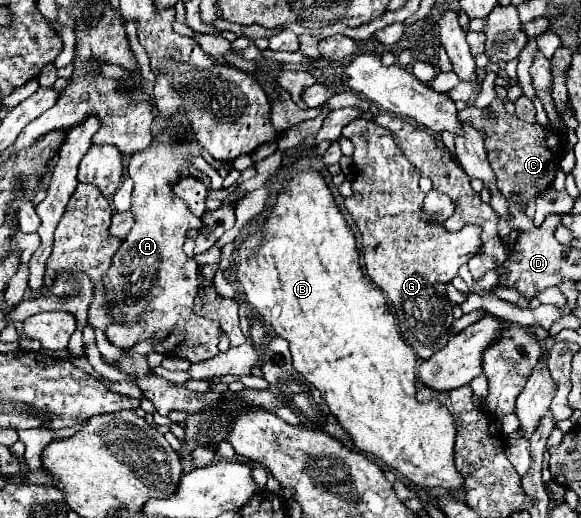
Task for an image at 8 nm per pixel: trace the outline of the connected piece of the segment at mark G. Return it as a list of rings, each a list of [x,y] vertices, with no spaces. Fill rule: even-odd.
[[[353,120],[343,128],[343,134],[355,144],[353,166],[355,176],[351,182],[353,196],[345,198],[345,210],[353,226],[361,234],[363,262],[369,278],[385,292],[391,302],[401,336],[409,340],[417,356],[423,360],[431,358],[449,340],[449,328],[453,324],[453,304],[447,298],[447,284],[457,276],[457,270],[467,264],[481,250],[481,226],[465,226],[459,232],[447,232],[441,224],[427,224],[421,218],[425,194],[419,188],[419,170],[403,156],[401,148],[395,144],[391,130],[377,126],[373,120]]]

